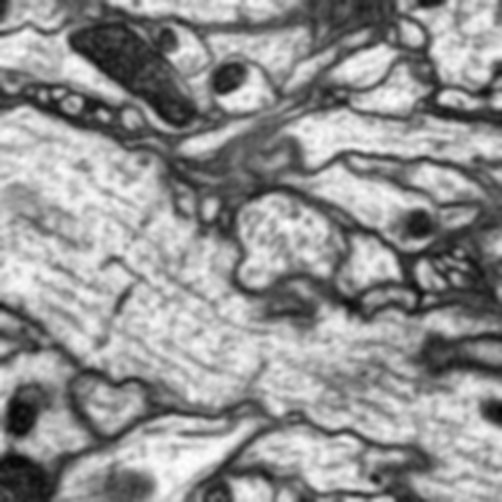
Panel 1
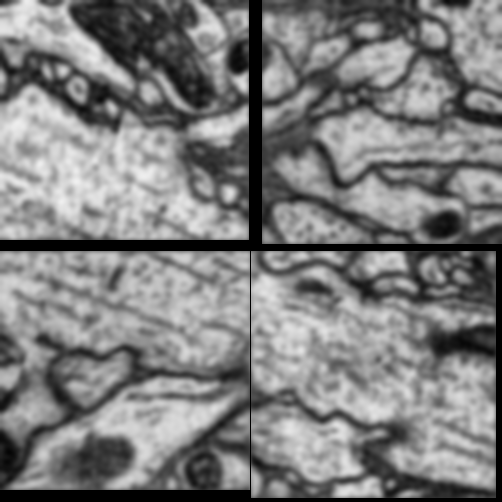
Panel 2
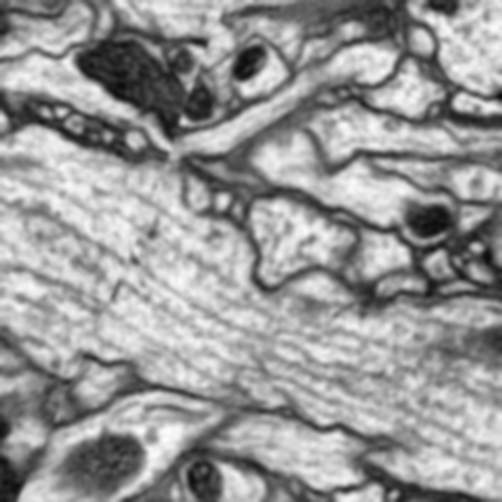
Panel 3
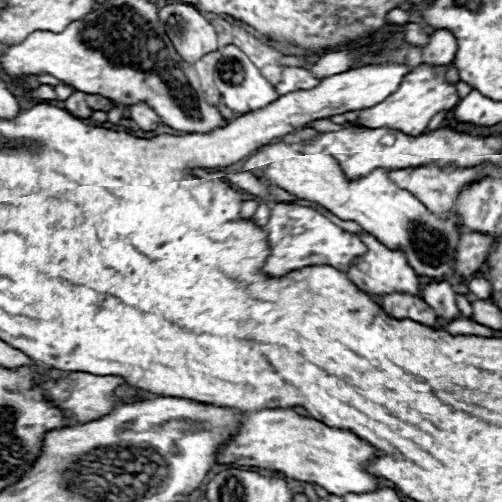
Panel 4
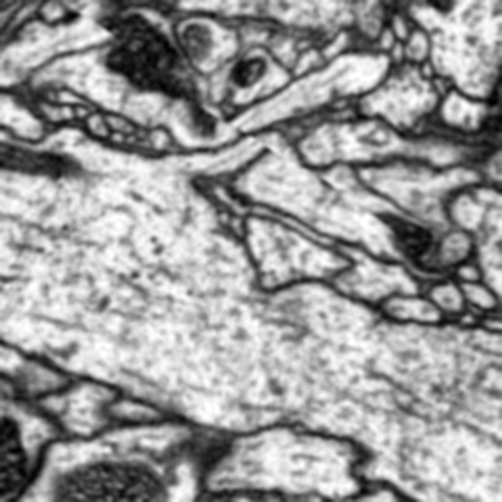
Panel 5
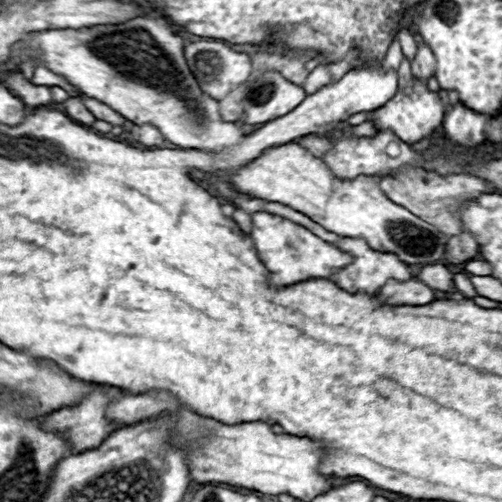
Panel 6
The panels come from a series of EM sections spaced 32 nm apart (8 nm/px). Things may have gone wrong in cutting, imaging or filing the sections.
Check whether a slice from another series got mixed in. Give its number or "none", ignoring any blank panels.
none

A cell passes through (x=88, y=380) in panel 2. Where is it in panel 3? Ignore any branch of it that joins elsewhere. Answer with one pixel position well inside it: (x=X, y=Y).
(x=95, y=386)

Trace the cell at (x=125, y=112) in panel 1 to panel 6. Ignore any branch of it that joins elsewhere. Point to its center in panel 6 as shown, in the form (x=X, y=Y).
(x=149, y=137)

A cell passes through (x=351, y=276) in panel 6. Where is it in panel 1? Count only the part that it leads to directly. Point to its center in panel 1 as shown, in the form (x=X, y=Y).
(x=372, y=262)

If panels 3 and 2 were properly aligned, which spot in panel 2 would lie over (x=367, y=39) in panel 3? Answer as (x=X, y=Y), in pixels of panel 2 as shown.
(x=378, y=41)

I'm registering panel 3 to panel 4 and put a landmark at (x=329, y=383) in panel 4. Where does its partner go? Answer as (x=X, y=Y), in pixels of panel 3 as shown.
(x=320, y=387)

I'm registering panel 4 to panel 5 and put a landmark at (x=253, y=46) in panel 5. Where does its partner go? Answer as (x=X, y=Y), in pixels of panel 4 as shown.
(x=231, y=47)

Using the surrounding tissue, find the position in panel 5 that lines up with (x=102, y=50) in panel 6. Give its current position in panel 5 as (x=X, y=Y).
(x=122, y=61)

